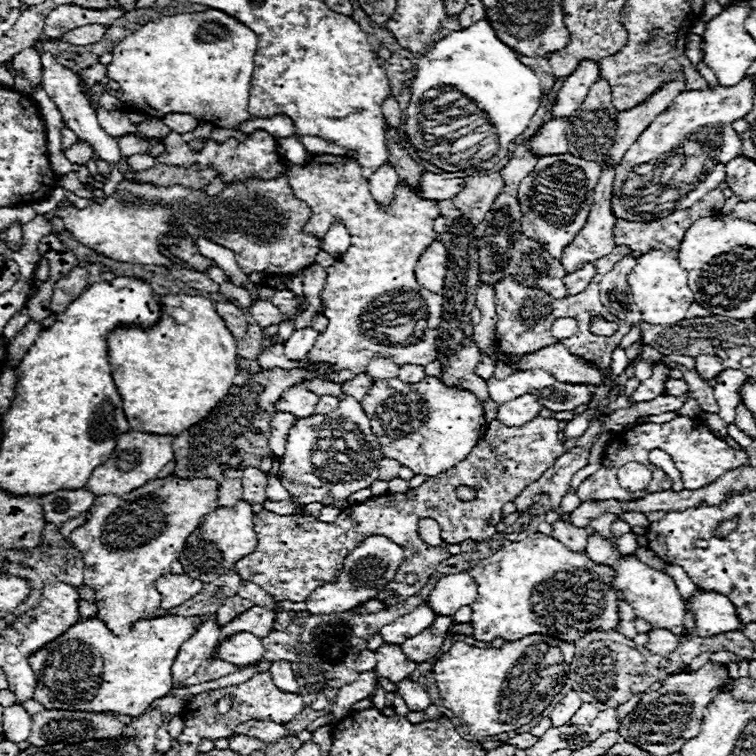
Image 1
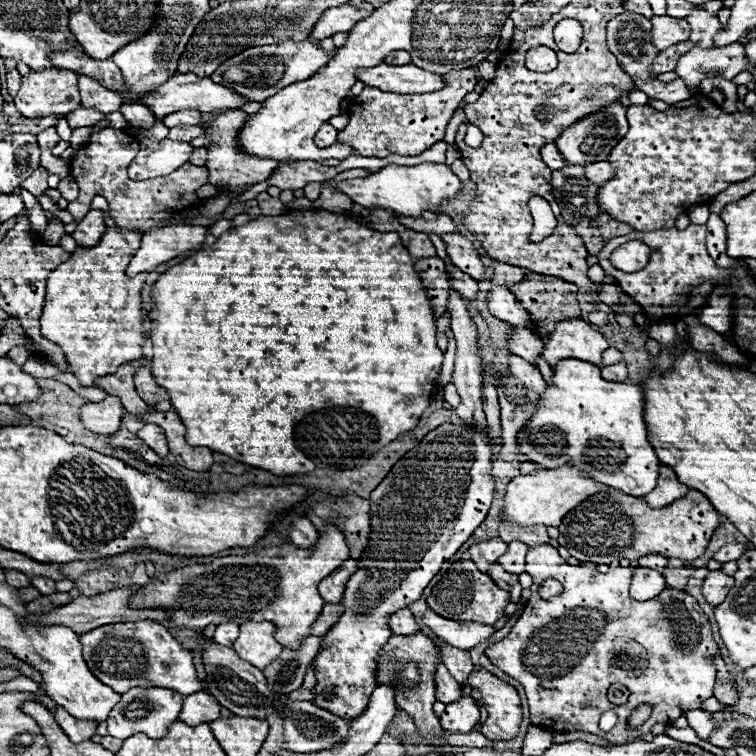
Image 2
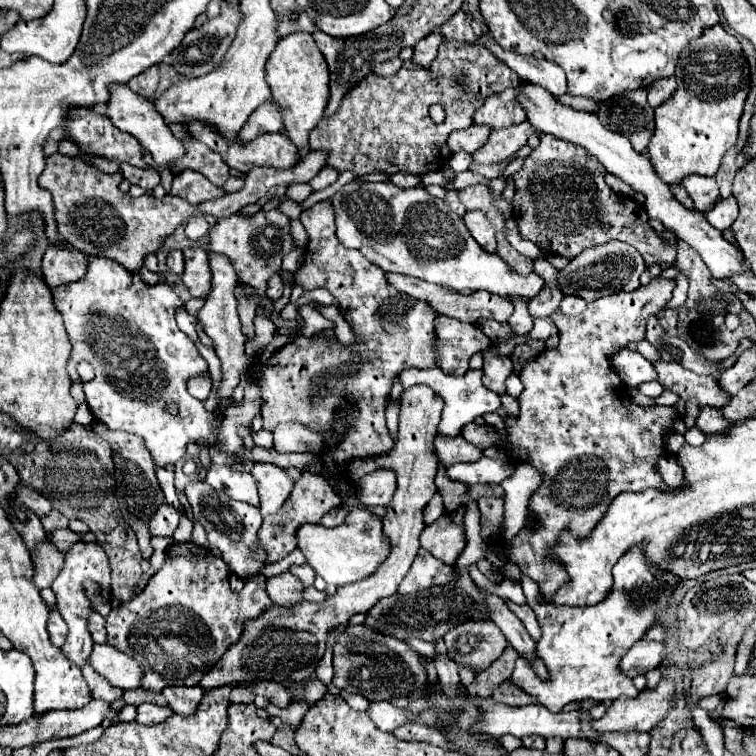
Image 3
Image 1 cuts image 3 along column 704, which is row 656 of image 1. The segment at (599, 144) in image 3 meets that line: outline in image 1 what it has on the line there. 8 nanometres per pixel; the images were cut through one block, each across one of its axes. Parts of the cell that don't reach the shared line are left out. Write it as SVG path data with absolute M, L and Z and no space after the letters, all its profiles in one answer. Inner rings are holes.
M240 632L224 640L218 648L218 658L226 660L234 666L252 666L262 660L266 648L262 644L262 638L250 634L250 632Z

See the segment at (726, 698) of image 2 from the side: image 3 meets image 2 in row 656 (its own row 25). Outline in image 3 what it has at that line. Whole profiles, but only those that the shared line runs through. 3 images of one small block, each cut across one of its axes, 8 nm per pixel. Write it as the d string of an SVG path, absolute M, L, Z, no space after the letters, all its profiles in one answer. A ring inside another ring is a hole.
M722 24L706 28L678 58L676 92L656 108L656 130L648 152L666 184L680 184L690 174L714 176L722 156L736 144L738 122L750 92L750 66L740 42Z

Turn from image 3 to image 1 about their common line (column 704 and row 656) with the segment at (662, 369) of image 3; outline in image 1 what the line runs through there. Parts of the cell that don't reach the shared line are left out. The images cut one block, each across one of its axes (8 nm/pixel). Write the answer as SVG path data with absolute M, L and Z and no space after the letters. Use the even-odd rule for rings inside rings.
M382 644L376 650L376 674L390 682L400 682L416 670L416 662L408 660L398 644Z

